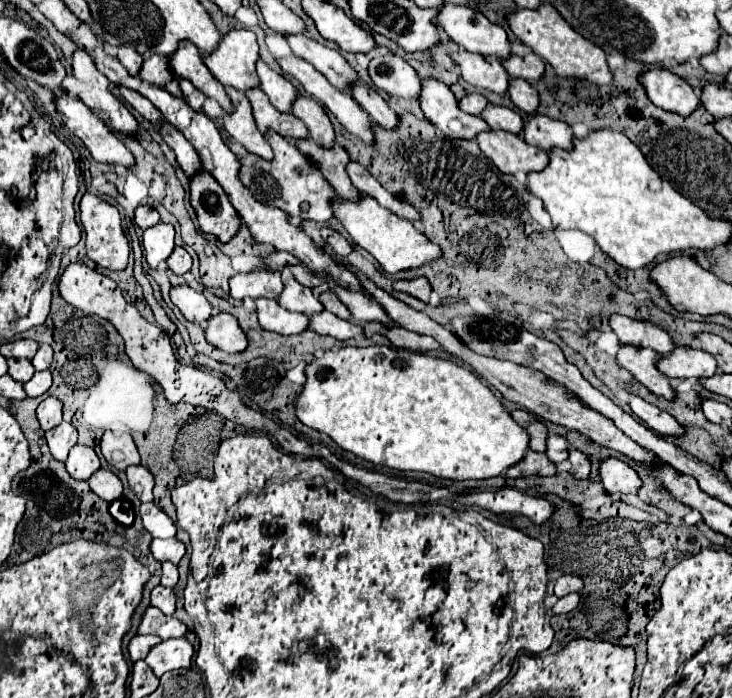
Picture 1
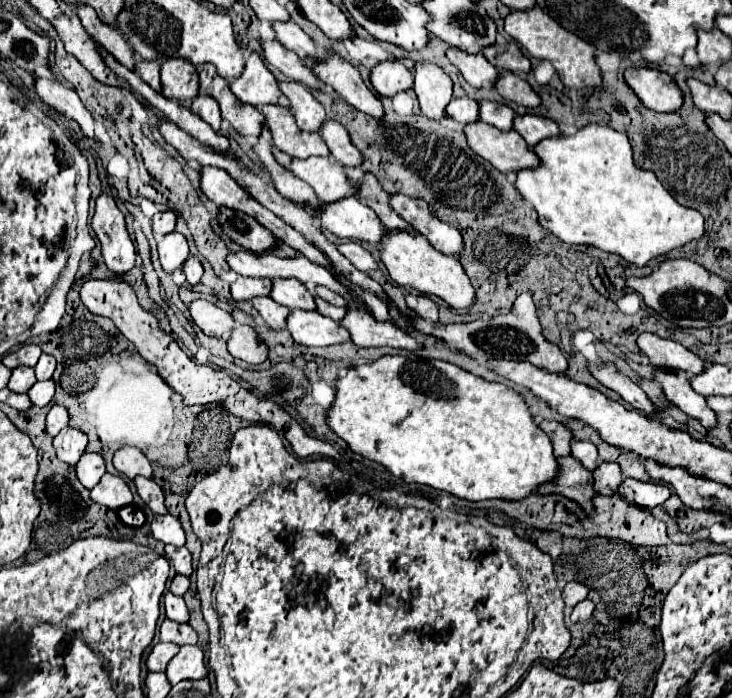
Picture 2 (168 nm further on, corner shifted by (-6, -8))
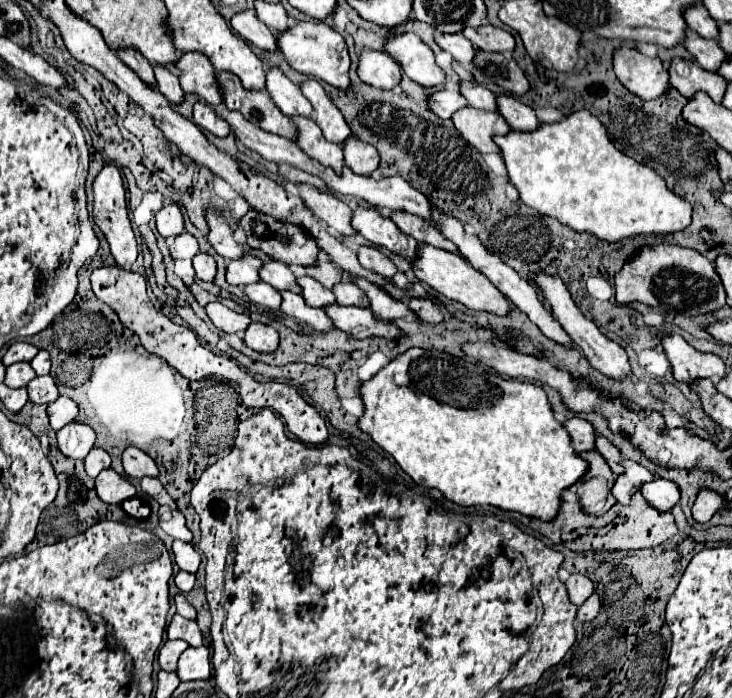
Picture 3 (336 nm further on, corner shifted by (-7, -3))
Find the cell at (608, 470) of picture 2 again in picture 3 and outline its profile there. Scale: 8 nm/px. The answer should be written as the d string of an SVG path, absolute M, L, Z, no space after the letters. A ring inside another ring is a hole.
M627 459L623 461L623 467L625 467L625 473L617 477L617 481L615 481L615 485L613 485L611 491L613 491L615 499L621 505L629 505L631 503L631 497L635 495L635 491L639 491L643 483L653 481L655 479L655 473L647 471L637 461L627 461Z

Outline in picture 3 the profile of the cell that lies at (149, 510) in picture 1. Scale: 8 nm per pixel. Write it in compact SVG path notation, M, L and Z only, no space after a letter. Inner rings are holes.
M159 507L159 525L173 539L181 539L181 541L191 541L193 539L193 533L187 529L185 517L183 517L183 513L179 509Z

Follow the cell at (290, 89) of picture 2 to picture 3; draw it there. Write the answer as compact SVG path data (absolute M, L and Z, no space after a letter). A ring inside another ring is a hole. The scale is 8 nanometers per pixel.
M313 79L305 81L301 85L301 91L311 101L311 105L315 109L315 121L323 129L323 135L327 141L343 145L343 141L347 137L353 137L353 131L345 123L341 111L333 105L333 101L327 97L327 93L323 91L323 87L317 81L313 81Z

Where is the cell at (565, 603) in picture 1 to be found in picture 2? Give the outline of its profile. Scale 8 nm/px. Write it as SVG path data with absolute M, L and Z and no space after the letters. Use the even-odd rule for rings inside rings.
M586 598L586 600L582 600L578 606L574 606L570 620L572 620L572 622L582 622L582 620L588 620L588 618L590 618L590 614L592 614L592 610L594 610L594 604Z

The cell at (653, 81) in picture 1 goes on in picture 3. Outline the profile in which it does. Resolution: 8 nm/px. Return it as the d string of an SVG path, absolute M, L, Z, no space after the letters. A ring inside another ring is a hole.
M621 45L613 51L613 71L617 79L641 99L657 99L669 87L669 73L657 57L645 57L631 49L629 45Z

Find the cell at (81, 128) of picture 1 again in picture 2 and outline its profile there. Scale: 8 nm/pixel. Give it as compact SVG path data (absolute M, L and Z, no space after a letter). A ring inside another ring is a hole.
M38 78L36 80L36 92L48 106L58 110L66 118L78 122L78 126L86 138L94 138L94 124L96 122L90 116L90 112L82 106L78 94L72 88L68 88L64 84L50 84L50 80Z

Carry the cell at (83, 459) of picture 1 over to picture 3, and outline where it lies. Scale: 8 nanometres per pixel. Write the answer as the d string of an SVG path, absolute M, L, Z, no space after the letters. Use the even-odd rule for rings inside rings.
M95 447L89 451L89 455L85 457L85 471L89 477L97 477L103 469L111 467L111 457L107 451Z

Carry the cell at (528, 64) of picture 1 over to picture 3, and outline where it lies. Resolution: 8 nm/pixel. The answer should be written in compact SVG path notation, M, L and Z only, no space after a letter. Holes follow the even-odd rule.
M481 25L477 29L463 29L463 35L483 51L499 51L499 53L511 53L515 49L515 39L511 33L493 27L493 25Z

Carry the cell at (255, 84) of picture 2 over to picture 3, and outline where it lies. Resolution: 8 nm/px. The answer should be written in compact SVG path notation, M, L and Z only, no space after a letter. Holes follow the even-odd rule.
M277 67L267 69L267 93L273 97L275 105L289 117L295 117L295 115L311 117L313 115L313 109L307 97Z

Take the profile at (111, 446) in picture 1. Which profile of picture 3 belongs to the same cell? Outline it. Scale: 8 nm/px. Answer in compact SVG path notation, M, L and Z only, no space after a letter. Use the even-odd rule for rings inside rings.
M127 447L125 453L123 453L123 467L125 467L125 473L129 477L157 477L159 475L159 469L155 465L155 461L141 449L137 447Z

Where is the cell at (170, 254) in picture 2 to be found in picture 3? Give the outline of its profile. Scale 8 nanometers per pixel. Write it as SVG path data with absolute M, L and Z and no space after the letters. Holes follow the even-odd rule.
M181 233L169 239L169 251L173 259L193 259L199 253L199 243L191 233Z

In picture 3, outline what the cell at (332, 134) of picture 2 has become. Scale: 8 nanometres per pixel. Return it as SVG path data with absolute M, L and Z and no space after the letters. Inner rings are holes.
M351 137L343 145L345 151L345 165L353 169L357 175L367 175L371 177L379 169L379 153L373 145Z

